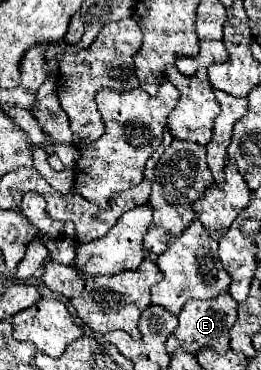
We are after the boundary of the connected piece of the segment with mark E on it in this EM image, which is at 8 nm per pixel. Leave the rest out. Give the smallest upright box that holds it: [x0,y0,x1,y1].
[167,292,237,354]

